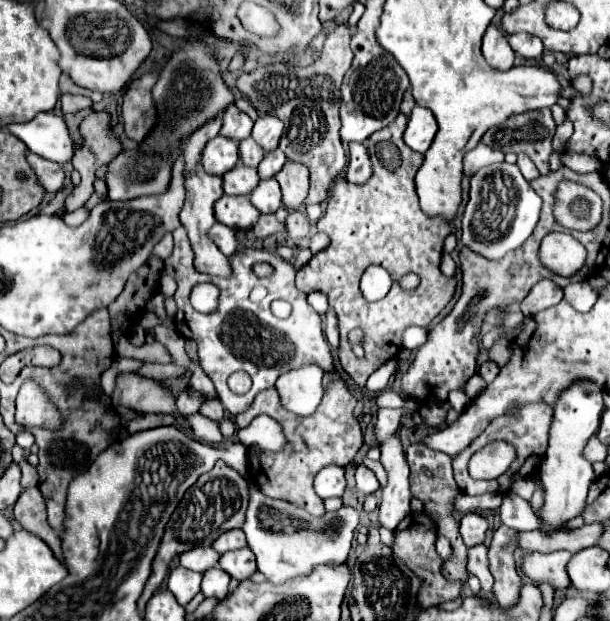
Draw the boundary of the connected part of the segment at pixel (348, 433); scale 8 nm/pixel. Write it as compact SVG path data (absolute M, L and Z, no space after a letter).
M340 379L330 381L320 407L316 409L314 415L310 415L310 419L292 415L290 411L284 411L280 407L276 389L266 389L262 393L258 393L254 403L250 405L250 409L236 417L236 421L234 421L236 427L242 429L256 415L266 413L280 423L284 437L286 437L286 445L280 453L266 453L258 447L248 447L248 463L250 463L248 469L250 469L250 477L258 485L258 489L272 499L288 501L296 507L302 507L310 515L322 517L326 513L324 501L316 495L314 485L312 485L316 473L328 465L346 467L348 463L352 463L354 455L362 447L362 429L360 429L360 423L354 419L354 405L356 405L354 393Z

